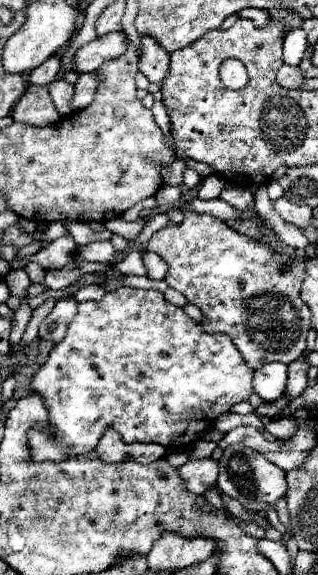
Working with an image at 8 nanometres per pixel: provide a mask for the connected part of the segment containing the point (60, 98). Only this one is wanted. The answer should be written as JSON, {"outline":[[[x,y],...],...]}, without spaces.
{"outline":[[[58,79],[58,81],[52,81],[50,85],[50,97],[58,109],[58,113],[64,117],[64,115],[70,115],[72,113],[72,95],[74,95],[74,85],[70,85],[68,81],[64,79]]]}

